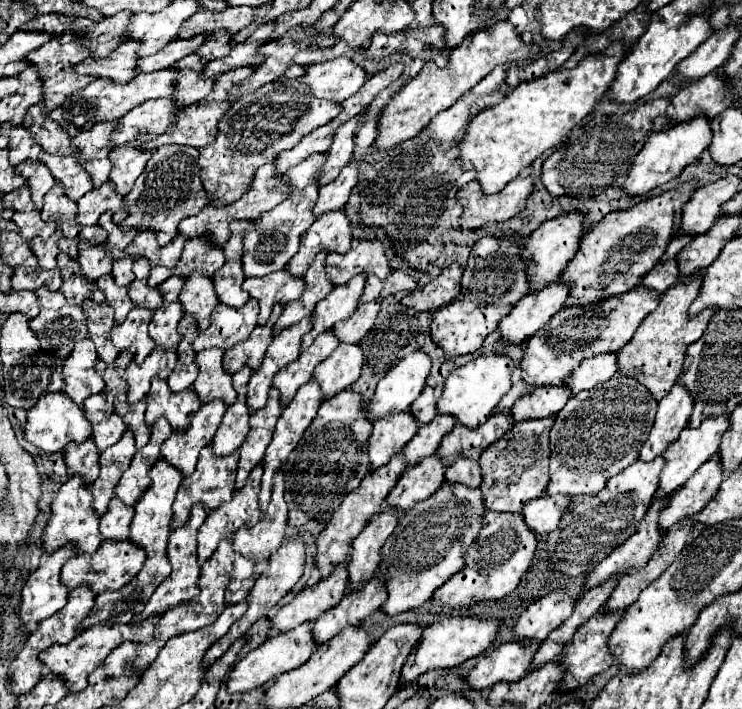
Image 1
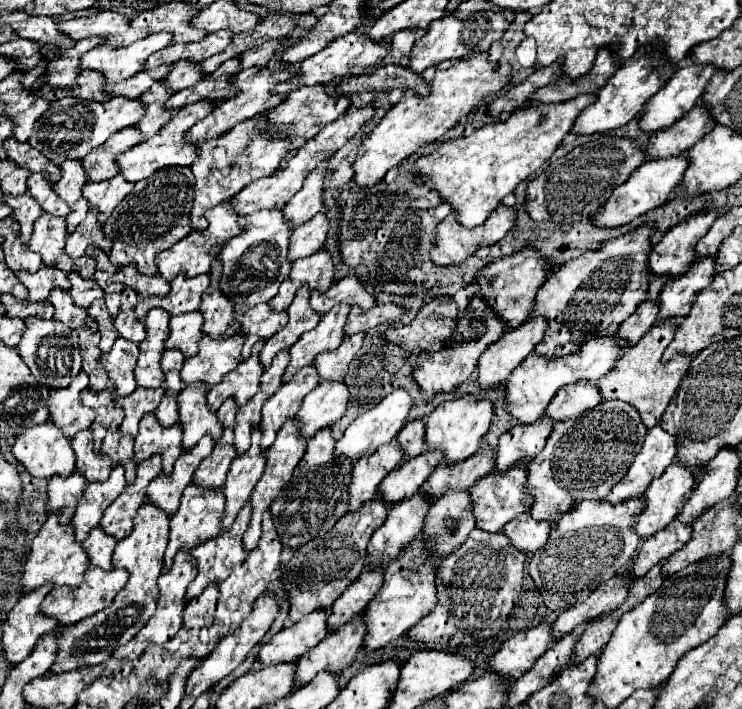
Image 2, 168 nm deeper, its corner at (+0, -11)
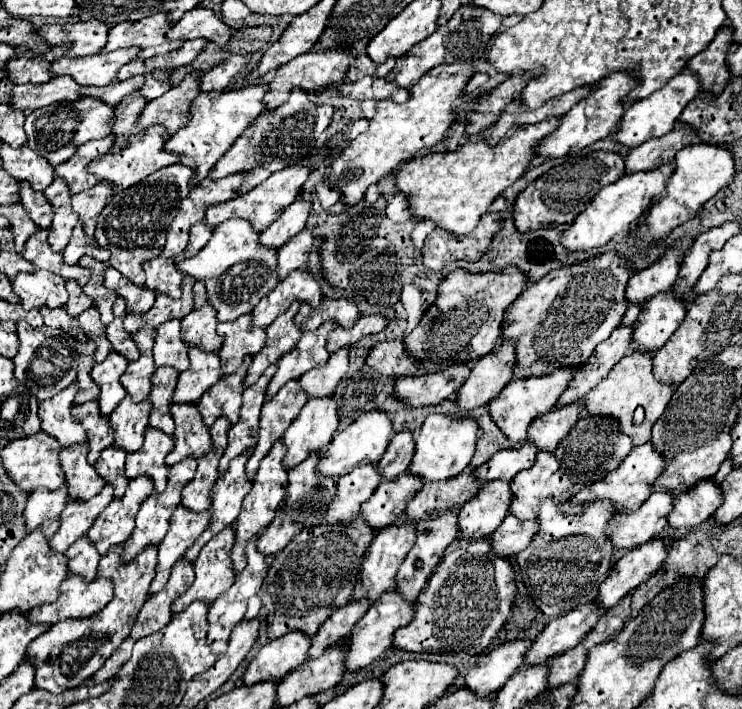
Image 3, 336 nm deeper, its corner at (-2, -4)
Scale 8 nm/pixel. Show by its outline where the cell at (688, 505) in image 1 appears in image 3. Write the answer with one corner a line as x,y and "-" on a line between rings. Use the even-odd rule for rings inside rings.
651,540
649,544
641,544
629,550
601,582
599,594
595,596
597,606
601,610
609,610
623,596
649,580
649,576
661,568
661,560
665,558
669,544
671,540

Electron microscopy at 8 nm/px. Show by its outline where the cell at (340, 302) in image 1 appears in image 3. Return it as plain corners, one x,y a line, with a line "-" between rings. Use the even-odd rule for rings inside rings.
325,322
315,332
303,332
297,348
293,348
289,356
283,356
277,362
277,370
265,392
267,400
271,400
281,390
281,386
285,386
289,380
301,378
305,372
317,366
323,366
329,360
329,352
325,350
325,344
327,344
327,336
331,330
333,326

